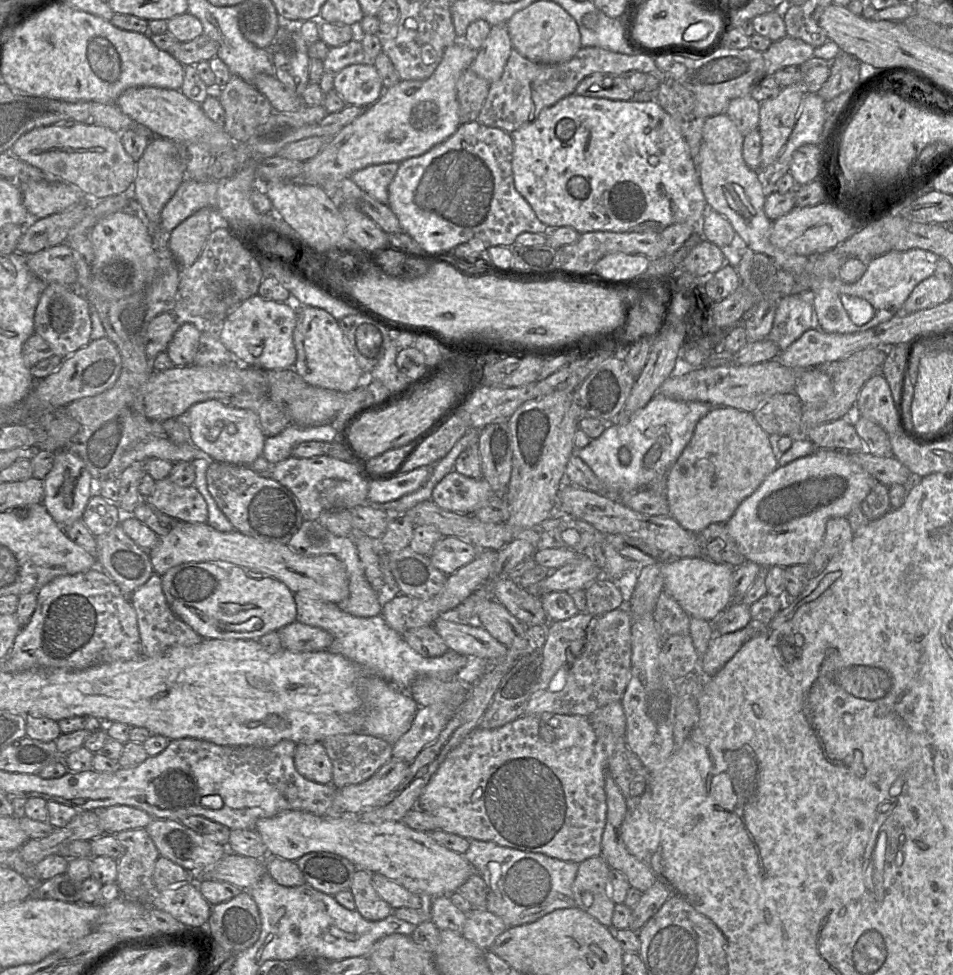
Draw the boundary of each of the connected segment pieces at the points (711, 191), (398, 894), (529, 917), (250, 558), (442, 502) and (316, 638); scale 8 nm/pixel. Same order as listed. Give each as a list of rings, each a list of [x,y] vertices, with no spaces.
[[[726,114],[706,119],[699,152],[699,178],[706,202],[731,223],[747,250],[767,255],[776,264],[777,270],[802,272],[805,270],[807,255],[788,253],[770,241],[772,221],[764,211],[770,187],[767,187],[759,170],[753,170],[745,163],[743,141],[744,135]]]
[[[372,874],[372,883],[379,896],[393,909],[409,908],[417,910],[423,906],[423,898],[420,895],[410,892],[381,874]]]
[[[470,840],[469,849],[463,855],[471,863],[487,886],[486,910],[503,919],[507,927],[514,927],[536,921],[544,915],[563,908],[575,906],[572,884],[579,863],[564,861],[542,853],[525,852],[503,847],[491,841]]]
[[[178,521],[175,527],[165,536],[160,536],[157,544],[148,552],[154,572],[161,577],[172,567],[190,562],[223,561],[245,569],[265,574],[284,583],[292,593],[308,591],[326,602],[339,603],[349,595],[349,580],[342,562],[334,555],[306,556],[292,551],[288,545],[265,542],[239,531],[220,532],[208,523],[188,523]]]
[[[452,470],[435,485],[431,500],[444,510],[473,514],[495,495],[483,477],[474,479]]]
[[[298,621],[278,632],[283,649],[296,653],[326,651],[333,642],[333,636],[329,632]]]

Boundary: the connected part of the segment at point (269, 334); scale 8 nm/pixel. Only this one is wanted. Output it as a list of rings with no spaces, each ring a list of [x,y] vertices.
[[[257,294],[229,312],[217,329],[217,336],[234,358],[245,366],[265,370],[293,368],[296,362],[293,343],[296,319],[297,308],[293,304],[274,302]]]

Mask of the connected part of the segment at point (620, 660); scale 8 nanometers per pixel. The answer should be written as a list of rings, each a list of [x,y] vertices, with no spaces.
[[[625,606],[600,615],[586,612],[569,619],[550,621],[546,640],[540,649],[542,669],[538,685],[530,696],[523,715],[545,712],[589,717],[596,709],[621,700],[631,670],[631,617]]]

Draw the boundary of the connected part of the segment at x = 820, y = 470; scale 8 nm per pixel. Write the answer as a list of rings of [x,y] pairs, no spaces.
[[[821,448],[784,466],[778,465],[752,494],[739,504],[725,524],[746,561],[757,563],[763,568],[784,568],[808,564],[811,561],[816,551],[822,547],[827,521],[833,517],[847,517],[854,507],[861,505],[878,482],[855,463],[848,453]]]

